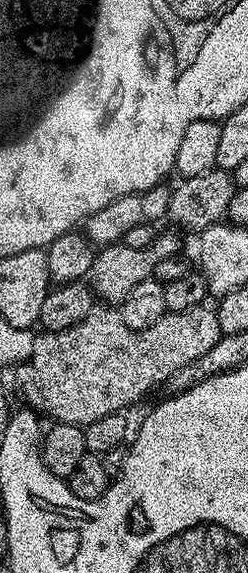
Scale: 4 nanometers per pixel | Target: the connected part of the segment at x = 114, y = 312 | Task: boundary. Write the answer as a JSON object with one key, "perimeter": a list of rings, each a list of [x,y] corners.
{"perimeter":[[[211,307],[180,313],[168,312],[161,319],[157,319],[153,327],[144,329],[125,327],[125,319],[121,319],[118,308],[103,308],[107,309],[91,309],[89,315],[81,319],[81,323],[65,331],[43,331],[35,338],[29,364],[35,382],[41,387],[42,404],[47,405],[56,422],[85,427],[97,419],[105,419],[105,415],[110,413],[123,413],[126,405],[141,400],[158,385],[166,386],[171,376],[181,371],[181,367],[189,367],[189,363],[201,359],[201,355],[205,355],[205,351],[209,351],[209,347],[213,347],[213,343],[217,343],[221,336],[217,315]]]}

